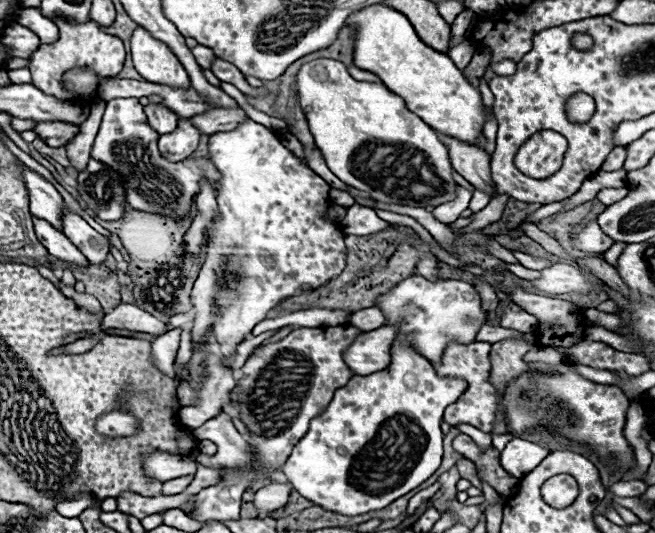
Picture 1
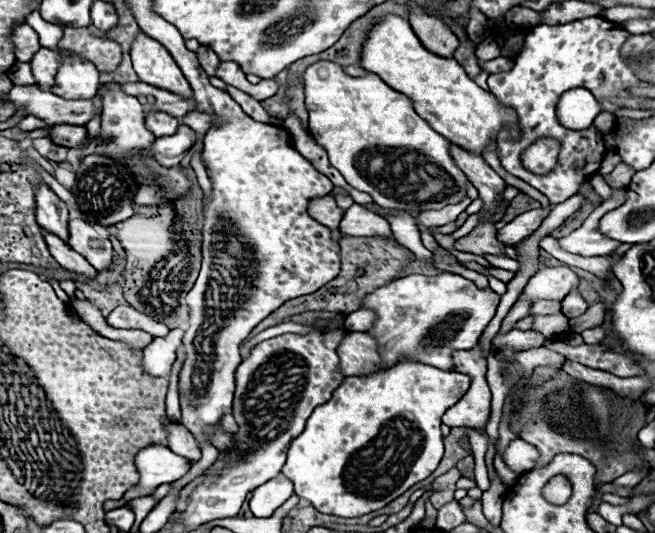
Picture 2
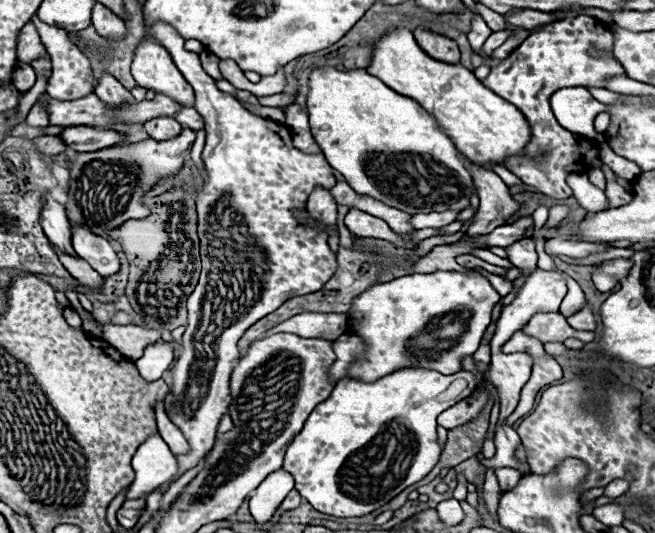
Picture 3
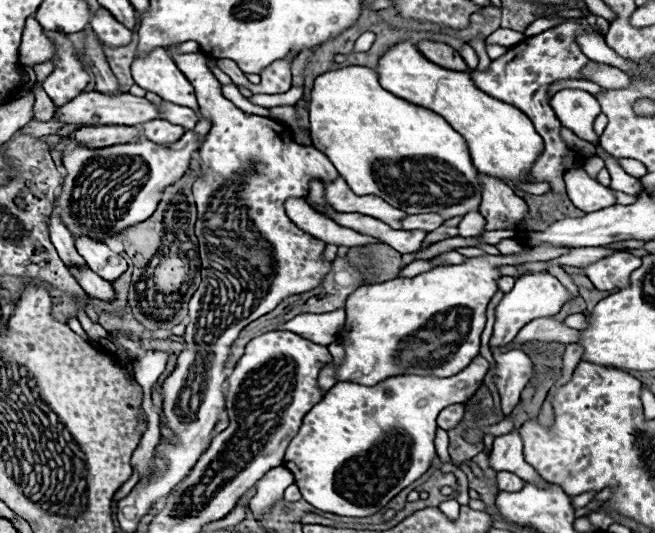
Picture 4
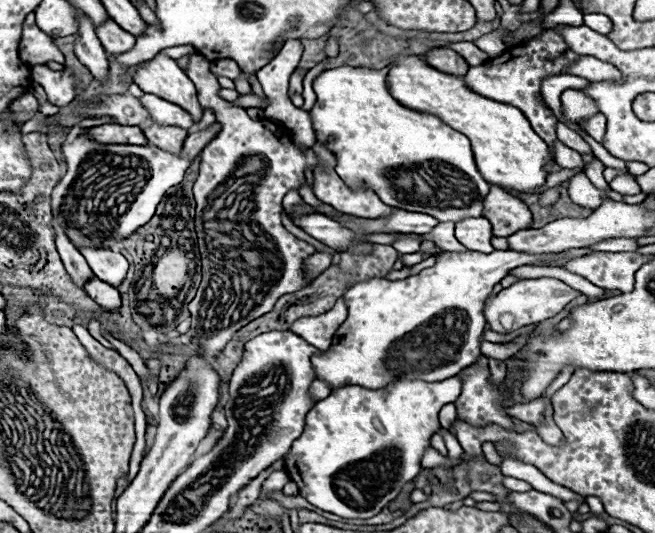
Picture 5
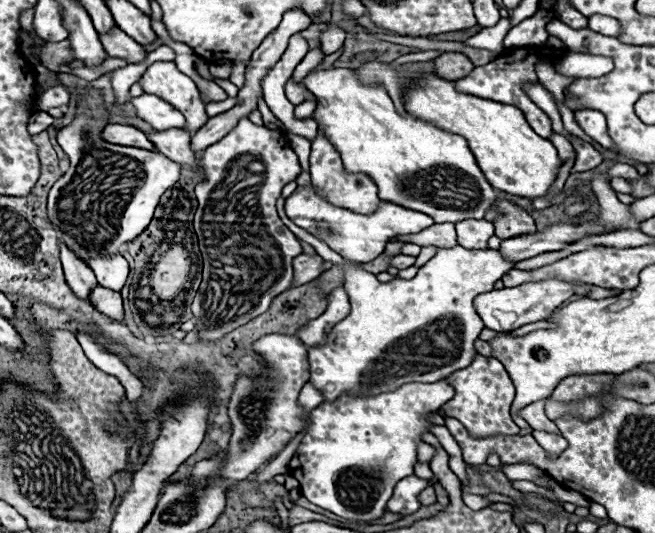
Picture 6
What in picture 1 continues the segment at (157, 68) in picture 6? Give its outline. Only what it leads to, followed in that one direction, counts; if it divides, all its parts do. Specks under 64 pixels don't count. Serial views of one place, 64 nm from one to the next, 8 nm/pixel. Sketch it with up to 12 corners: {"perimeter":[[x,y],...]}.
{"perimeter":[[142,26],[132,60],[148,82],[178,88],[190,78],[176,54]]}

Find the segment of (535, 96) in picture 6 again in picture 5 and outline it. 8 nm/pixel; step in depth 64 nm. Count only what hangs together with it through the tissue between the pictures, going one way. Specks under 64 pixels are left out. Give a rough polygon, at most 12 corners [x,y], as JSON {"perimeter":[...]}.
{"perimeter":[[558,124],[558,140],[580,154],[592,148],[578,132]]}

